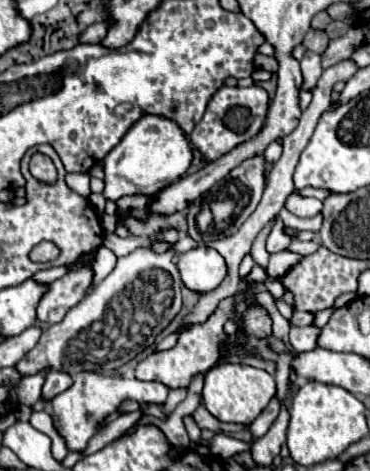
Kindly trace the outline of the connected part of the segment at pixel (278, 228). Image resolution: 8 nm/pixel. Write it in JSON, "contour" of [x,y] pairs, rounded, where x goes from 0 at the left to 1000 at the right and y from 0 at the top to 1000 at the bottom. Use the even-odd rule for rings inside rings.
{"contour":[[[754,459],[741,463],[743,473],[722,503],[722,533],[743,537],[743,533],[765,533],[776,520],[792,510],[765,493],[765,469]]]}

